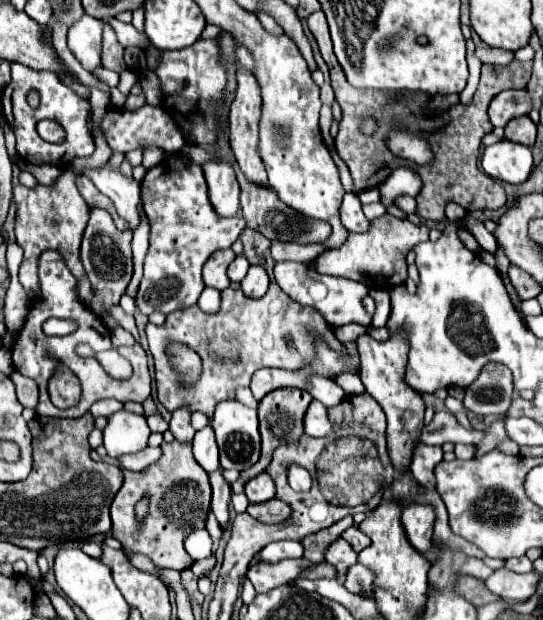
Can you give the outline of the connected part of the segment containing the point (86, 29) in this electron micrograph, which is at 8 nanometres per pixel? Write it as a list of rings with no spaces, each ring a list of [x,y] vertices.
[[[81,17],[77,25],[73,25],[67,33],[67,45],[73,51],[75,59],[83,65],[85,71],[95,75],[101,67],[101,35],[103,35],[103,21],[95,17]]]

